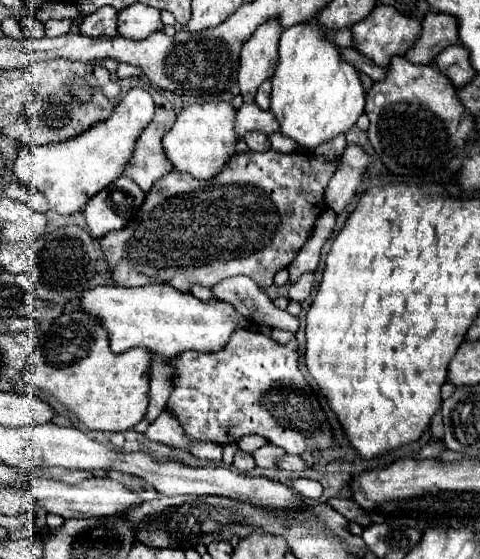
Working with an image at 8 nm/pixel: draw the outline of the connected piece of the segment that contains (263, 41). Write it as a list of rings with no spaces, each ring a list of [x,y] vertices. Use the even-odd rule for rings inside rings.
[[[275,20],[265,22],[255,30],[255,34],[245,42],[241,50],[241,64],[237,84],[243,96],[243,102],[255,102],[257,88],[269,80],[277,64],[277,46],[279,46],[281,28]]]

